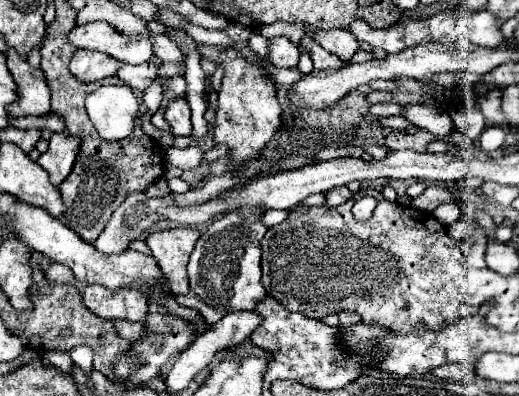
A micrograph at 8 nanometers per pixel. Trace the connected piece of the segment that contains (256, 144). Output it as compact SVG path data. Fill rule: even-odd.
M198 46L202 58L224 64L224 78L218 92L218 112L214 124L214 142L228 148L228 160L234 164L234 172L244 172L248 162L256 160L270 138L280 128L280 104L276 104L276 86L250 62L246 62L234 48L220 50L216 46Z

